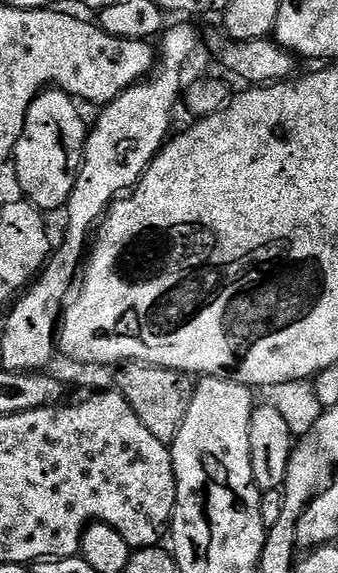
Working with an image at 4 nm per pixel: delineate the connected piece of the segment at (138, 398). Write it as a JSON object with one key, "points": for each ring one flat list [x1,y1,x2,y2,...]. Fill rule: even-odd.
{"points":[[126,363,118,366,116,371,117,394,125,398,127,405,131,405,135,417,139,417,139,421,147,425,147,430,154,437,159,437,159,441,163,441,166,445,172,444,183,425,183,417,187,417,187,409,191,409,194,380,183,371,172,371,148,363]]}

